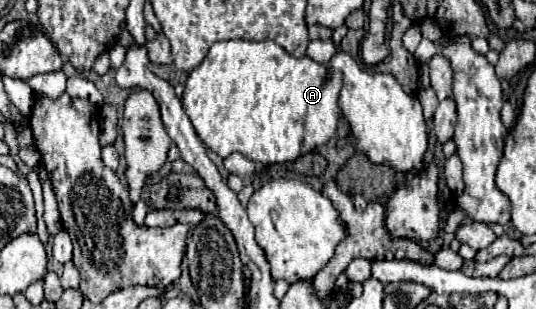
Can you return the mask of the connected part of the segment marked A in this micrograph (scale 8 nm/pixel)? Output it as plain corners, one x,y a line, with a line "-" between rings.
220,41
210,47
202,65
188,75
182,105
204,145
220,157
240,153
254,163
274,165
294,161
300,155
328,143
336,135
340,117
340,87
342,73
332,71
310,57
292,57
274,41

